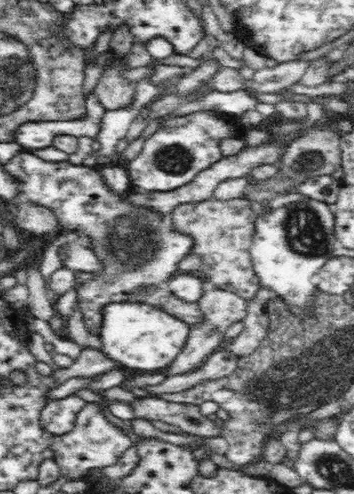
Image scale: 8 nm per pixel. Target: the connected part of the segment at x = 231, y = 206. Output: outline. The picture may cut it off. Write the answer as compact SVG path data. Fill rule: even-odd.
M211 196L202 201L179 203L171 213L173 225L194 238L192 252L201 258L200 271L205 274L206 287L223 288L251 300L261 288L250 257L253 238L257 234L255 222L259 218L251 208L251 202L243 197L215 199Z

